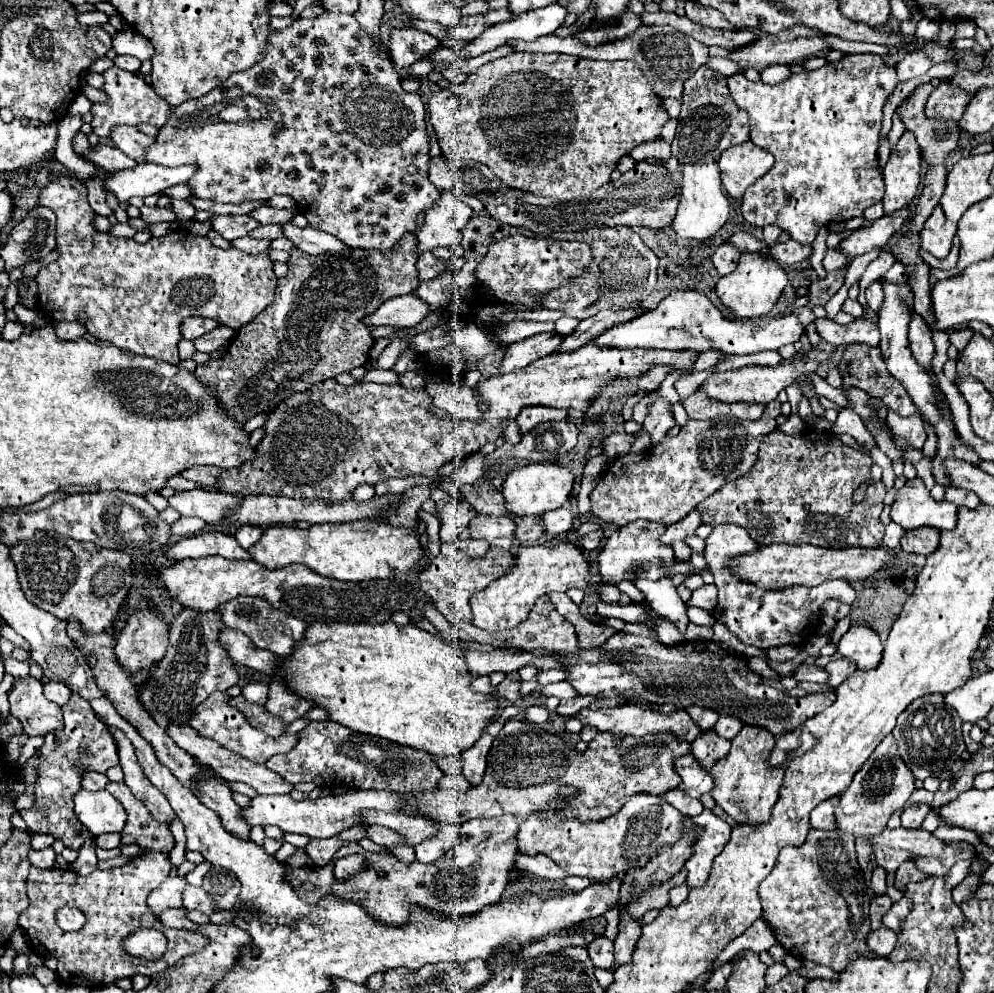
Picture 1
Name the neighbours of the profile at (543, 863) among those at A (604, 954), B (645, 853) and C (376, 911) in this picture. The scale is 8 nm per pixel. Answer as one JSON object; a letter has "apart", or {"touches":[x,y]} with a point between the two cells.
{"A":"apart","B":{"touches":[548,857]},"C":{"touches":[515,860]}}

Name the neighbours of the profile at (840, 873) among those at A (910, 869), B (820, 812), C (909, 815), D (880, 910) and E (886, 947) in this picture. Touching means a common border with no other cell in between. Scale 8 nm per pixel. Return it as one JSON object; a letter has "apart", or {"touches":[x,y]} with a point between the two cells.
{"A":"apart","B":{"touches":[824,829]},"C":"apart","D":{"touches":[868,912]},"E":{"touches":[869,947]}}

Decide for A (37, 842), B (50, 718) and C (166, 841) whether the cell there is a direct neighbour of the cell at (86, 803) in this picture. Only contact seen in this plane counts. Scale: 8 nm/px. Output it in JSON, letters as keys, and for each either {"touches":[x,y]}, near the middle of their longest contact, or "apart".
{"A":"apart","B":"apart","C":{"touches":[120,805]}}

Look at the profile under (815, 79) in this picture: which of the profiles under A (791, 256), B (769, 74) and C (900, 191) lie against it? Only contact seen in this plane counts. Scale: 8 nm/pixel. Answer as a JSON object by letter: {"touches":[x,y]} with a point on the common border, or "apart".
{"A":{"touches":[800,241]},"B":{"touches":[775,83]},"C":{"touches":[883,185]}}

